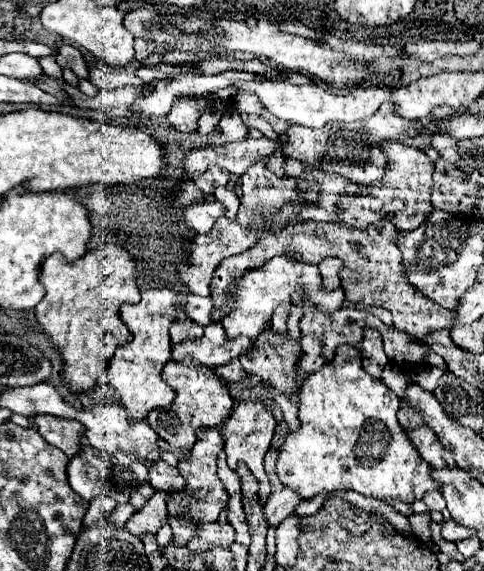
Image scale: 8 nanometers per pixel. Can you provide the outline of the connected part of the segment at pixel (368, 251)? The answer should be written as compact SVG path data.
M390 221L376 223L368 227L366 231L348 229L338 223L298 223L288 225L280 231L264 231L260 239L244 253L224 259L214 271L212 283L210 283L210 297L214 303L212 309L212 321L220 321L230 309L226 307L226 293L230 291L232 283L244 275L244 271L262 265L264 261L272 259L274 255L290 255L302 263L314 263L318 265L326 257L338 257L342 259L344 267L340 271L341 286L348 301L368 307L384 307L392 313L394 327L408 333L408 335L426 335L438 329L452 327L454 323L454 311L442 309L432 299L418 293L408 279L404 277L404 265L400 261L400 251L396 247L396 227L392 227Z

